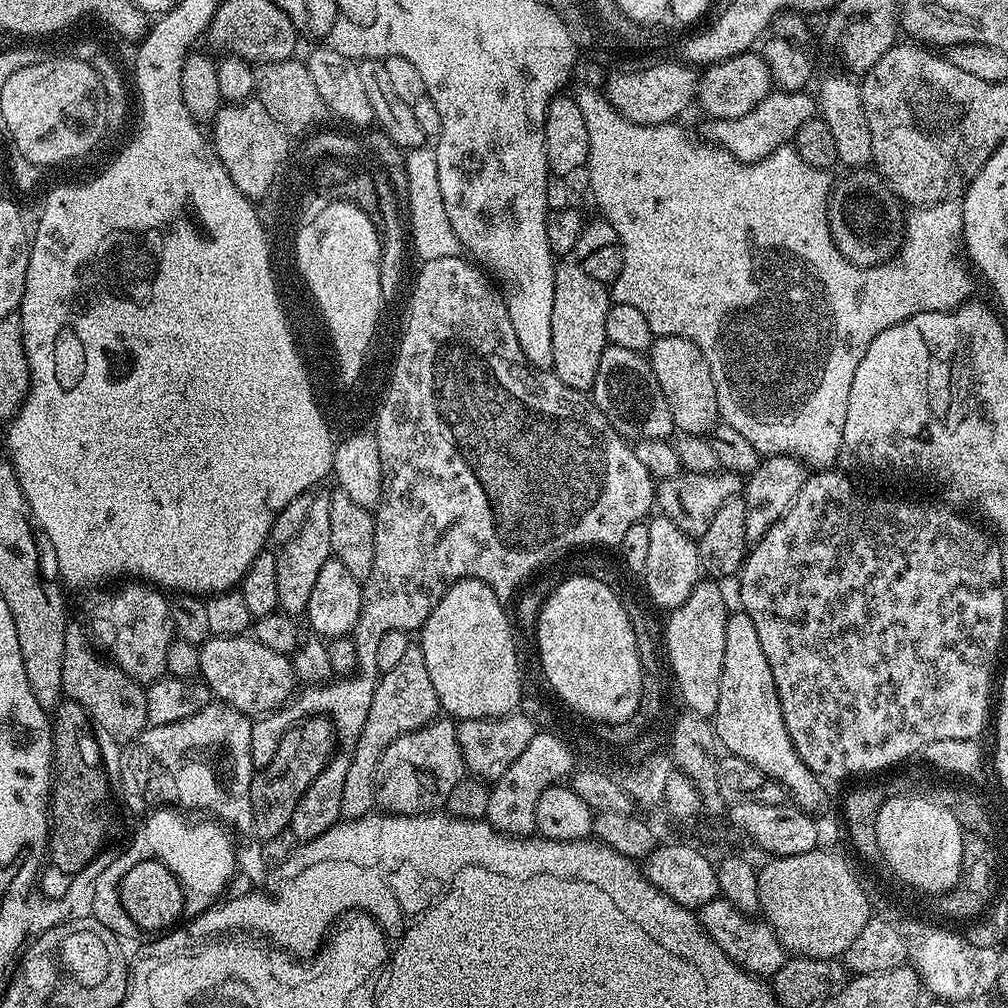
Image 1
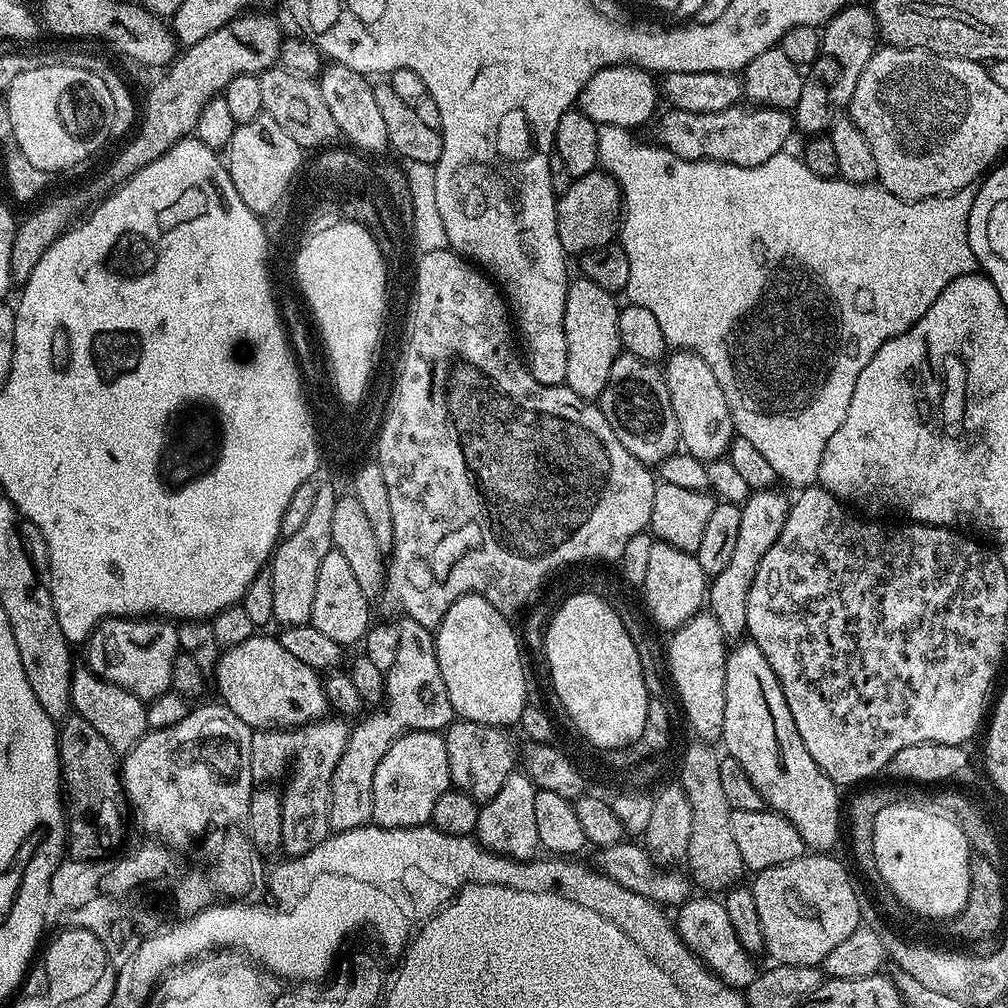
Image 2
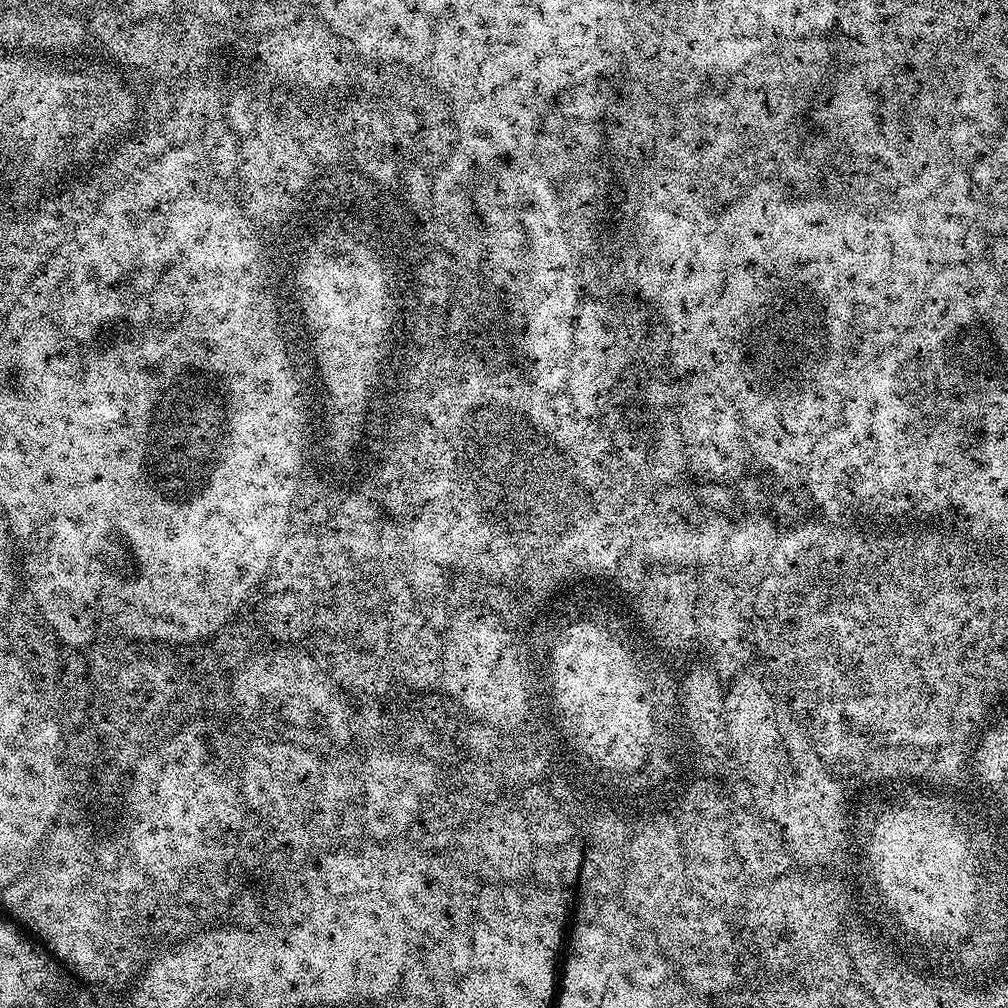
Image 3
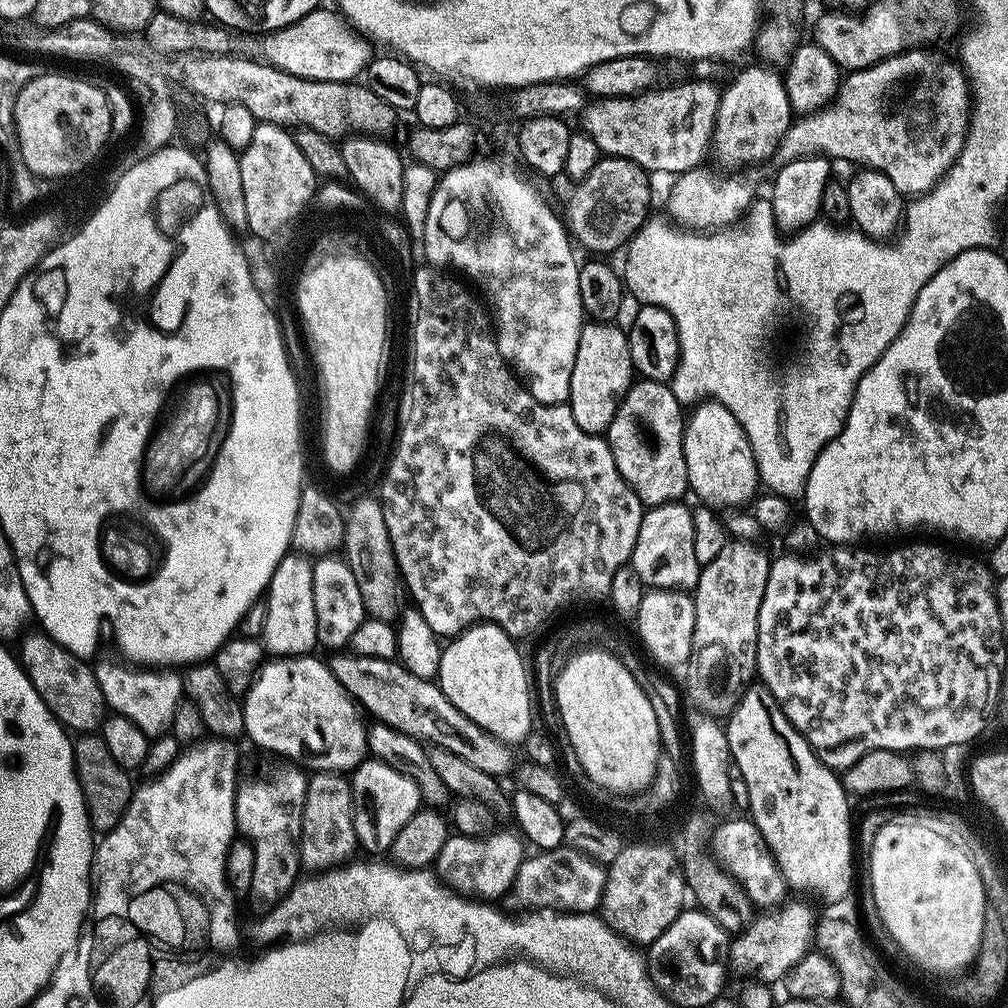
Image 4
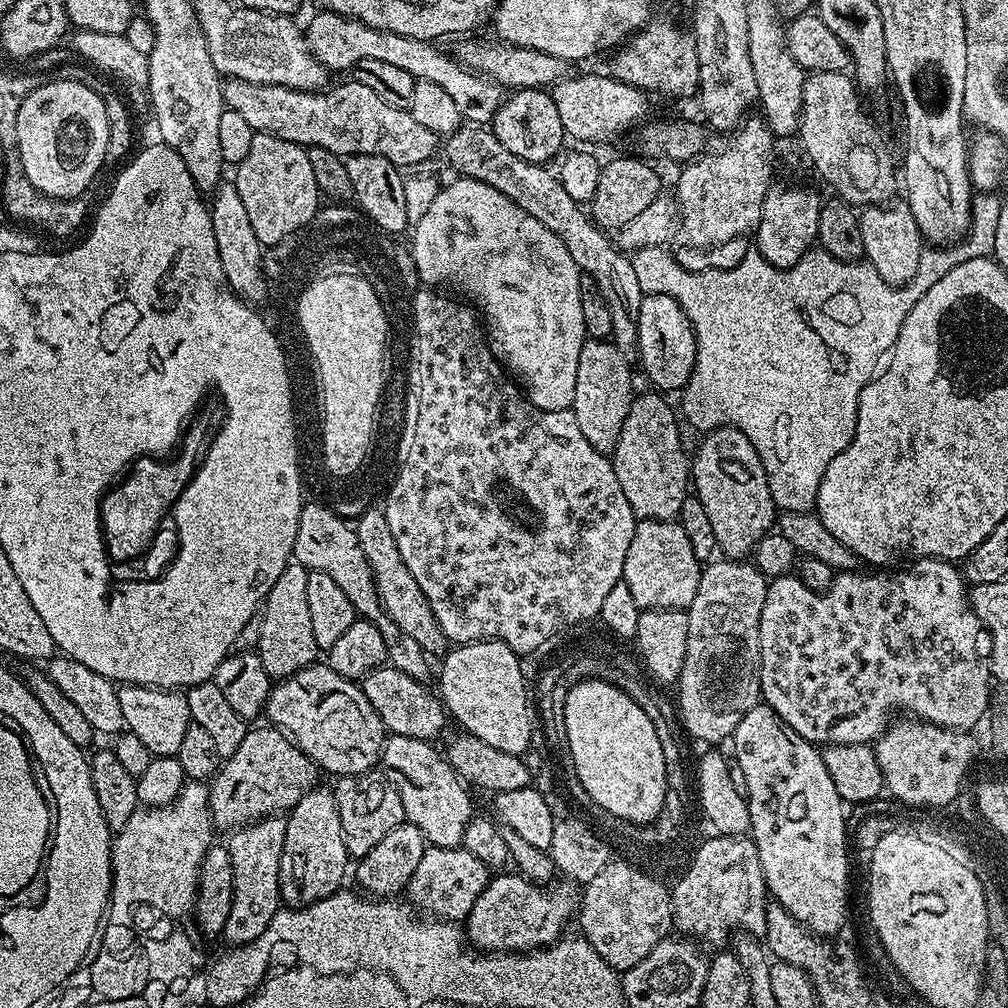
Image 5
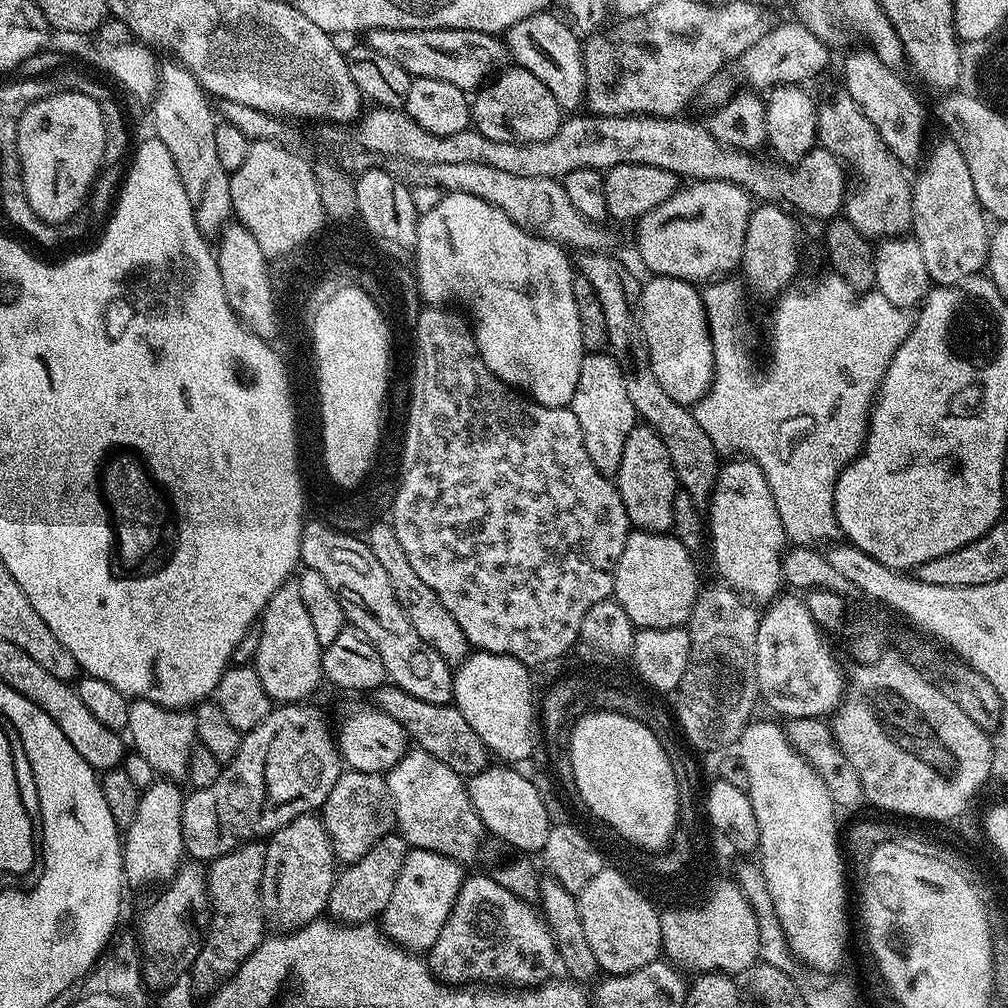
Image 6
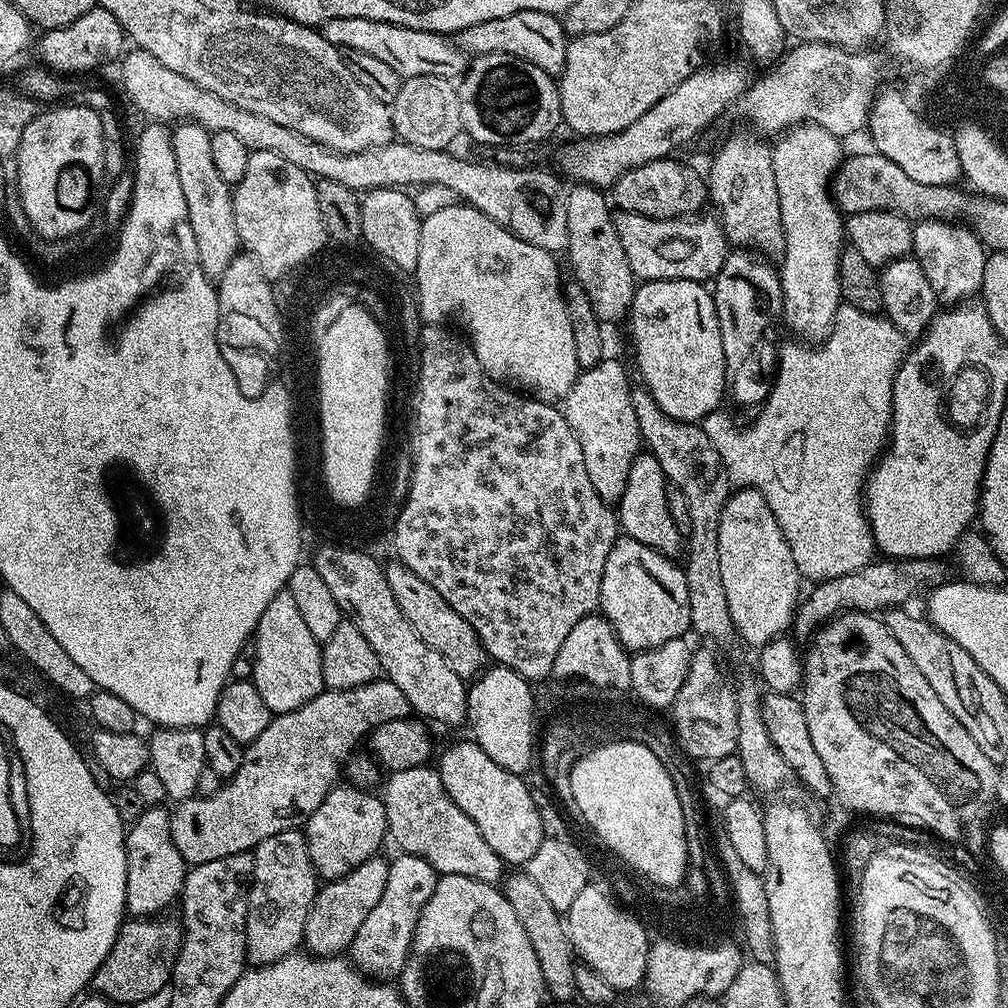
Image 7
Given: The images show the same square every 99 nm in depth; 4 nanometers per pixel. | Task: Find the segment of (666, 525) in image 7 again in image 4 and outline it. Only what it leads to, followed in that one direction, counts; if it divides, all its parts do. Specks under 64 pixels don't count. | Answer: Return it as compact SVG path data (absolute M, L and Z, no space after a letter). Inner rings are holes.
M637 379L622 398L618 410L614 414L614 422L610 422L606 439L614 454L614 462L618 466L618 474L638 494L638 498L648 508L657 508L660 504L671 504L679 501L683 492L689 491L686 474L686 454L684 453L685 409L674 398L671 387L662 380Z

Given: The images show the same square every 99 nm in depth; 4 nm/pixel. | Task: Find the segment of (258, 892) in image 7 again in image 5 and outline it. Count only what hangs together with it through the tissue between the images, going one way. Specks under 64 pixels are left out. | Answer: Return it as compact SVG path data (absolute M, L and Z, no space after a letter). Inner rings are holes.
M331 787L312 788L302 802L291 808L287 822L286 842L282 846L282 862L278 870L281 901L288 906L313 904L341 891L345 887L344 875L350 872L350 857L342 834L335 791Z

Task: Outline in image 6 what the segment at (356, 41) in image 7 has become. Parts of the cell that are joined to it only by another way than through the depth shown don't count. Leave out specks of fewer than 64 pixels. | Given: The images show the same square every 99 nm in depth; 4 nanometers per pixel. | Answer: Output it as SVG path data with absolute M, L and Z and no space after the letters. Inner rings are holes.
M372 28L366 34L366 47L378 50L378 54L384 55L385 58L394 58L394 62L398 62L398 66L405 68L414 78L438 78L442 82L450 82L450 86L465 90L479 89L501 67L500 59L505 59L506 56L503 43L493 33L457 28Z

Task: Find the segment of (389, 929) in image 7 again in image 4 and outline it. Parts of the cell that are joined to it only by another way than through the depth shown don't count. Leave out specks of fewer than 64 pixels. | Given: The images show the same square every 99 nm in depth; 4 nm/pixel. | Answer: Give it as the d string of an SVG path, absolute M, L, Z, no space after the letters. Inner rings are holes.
M497 830L488 836L449 835L436 859L435 875L445 888L459 896L496 902L494 900L503 892L504 895L511 893L514 878L526 859L525 841L515 831L512 832Z

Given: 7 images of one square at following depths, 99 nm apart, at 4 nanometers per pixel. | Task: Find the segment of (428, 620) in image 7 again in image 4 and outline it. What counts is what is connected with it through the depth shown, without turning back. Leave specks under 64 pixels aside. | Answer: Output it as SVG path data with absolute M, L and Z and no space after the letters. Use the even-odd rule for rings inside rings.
M367 494L353 500L347 509L342 556L347 560L350 570L354 570L365 613L374 620L399 621L406 604L406 589L400 568L396 565L396 555L390 546L390 530L386 530L384 505L375 495Z

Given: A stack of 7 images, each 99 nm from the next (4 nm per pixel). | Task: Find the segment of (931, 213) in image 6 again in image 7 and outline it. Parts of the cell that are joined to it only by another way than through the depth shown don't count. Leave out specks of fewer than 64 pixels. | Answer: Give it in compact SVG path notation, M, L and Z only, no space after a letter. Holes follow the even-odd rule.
M922 220L912 229L911 255L922 266L926 279L945 305L955 306L981 291L988 256L984 243L960 222Z

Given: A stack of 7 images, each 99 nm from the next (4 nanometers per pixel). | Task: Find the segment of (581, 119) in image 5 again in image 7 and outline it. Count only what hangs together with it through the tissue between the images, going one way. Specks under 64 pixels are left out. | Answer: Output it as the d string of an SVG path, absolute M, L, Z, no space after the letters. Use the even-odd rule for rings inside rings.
M522 10L506 18L490 18L490 22L478 22L478 26L466 26L466 30L455 33L454 40L469 57L495 52L514 54L526 62L534 62L538 70L546 70L546 74L556 78L564 68L569 37L559 15L542 10Z

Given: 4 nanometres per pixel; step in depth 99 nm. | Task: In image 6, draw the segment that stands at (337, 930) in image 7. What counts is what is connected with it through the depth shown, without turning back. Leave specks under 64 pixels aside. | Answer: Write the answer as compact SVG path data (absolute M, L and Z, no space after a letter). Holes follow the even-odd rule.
M399 834L383 836L374 850L366 854L366 858L358 858L358 862L347 865L337 875L336 885L330 890L327 915L349 926L379 917L386 910L386 902L390 902L390 897L394 894L394 882L398 882L398 874L402 874L408 851L409 845L405 844Z

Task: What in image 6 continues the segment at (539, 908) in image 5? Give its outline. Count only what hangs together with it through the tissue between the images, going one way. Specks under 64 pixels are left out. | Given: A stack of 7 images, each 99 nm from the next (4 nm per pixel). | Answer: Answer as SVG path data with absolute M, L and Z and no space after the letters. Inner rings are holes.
M483 874L469 875L460 888L458 898L434 942L427 953L426 961L437 979L445 985L468 986L479 982L484 986L535 986L549 979L552 967L558 959L551 930L541 913L529 901L510 894L494 878Z

